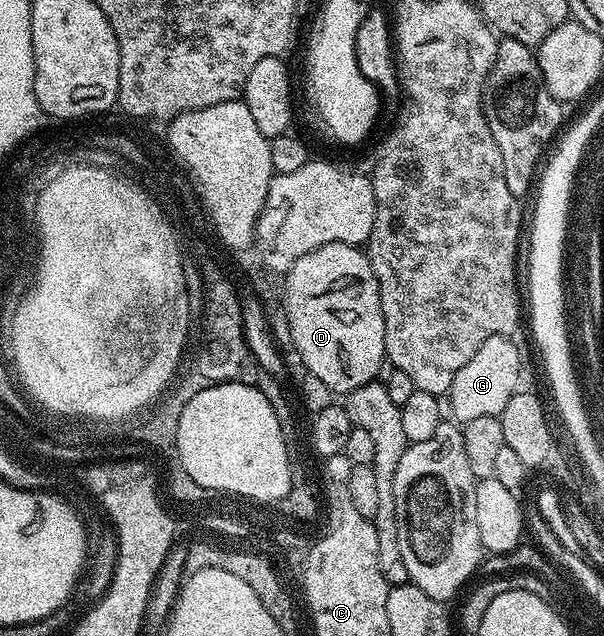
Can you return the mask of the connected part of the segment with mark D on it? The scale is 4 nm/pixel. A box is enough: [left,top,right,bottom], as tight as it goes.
[282,244,384,394]

